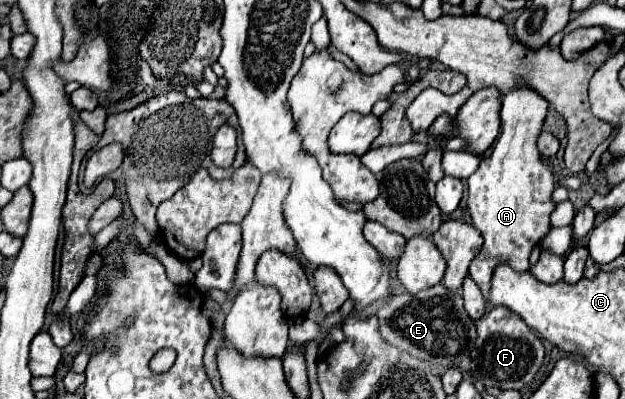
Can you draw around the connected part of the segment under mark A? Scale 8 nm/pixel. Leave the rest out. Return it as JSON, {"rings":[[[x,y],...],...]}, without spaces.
{"rings":[[[521,84],[515,86],[515,90],[503,98],[501,136],[497,138],[495,148],[467,178],[467,208],[473,226],[485,240],[479,254],[471,260],[469,276],[477,282],[485,300],[489,300],[495,266],[509,264],[517,272],[527,272],[531,250],[545,238],[551,228],[549,214],[555,210],[551,202],[555,180],[553,172],[541,160],[537,150],[537,136],[541,132],[547,106],[547,100],[543,100],[543,96],[539,96],[539,92],[533,88]]]}

